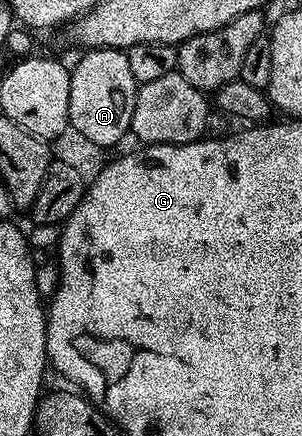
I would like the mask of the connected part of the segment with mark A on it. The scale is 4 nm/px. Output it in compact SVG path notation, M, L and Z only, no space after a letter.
M87 48L81 55L83 57L70 69L69 128L75 129L84 140L106 149L131 132L139 89L132 75L132 57L129 52L110 48Z

